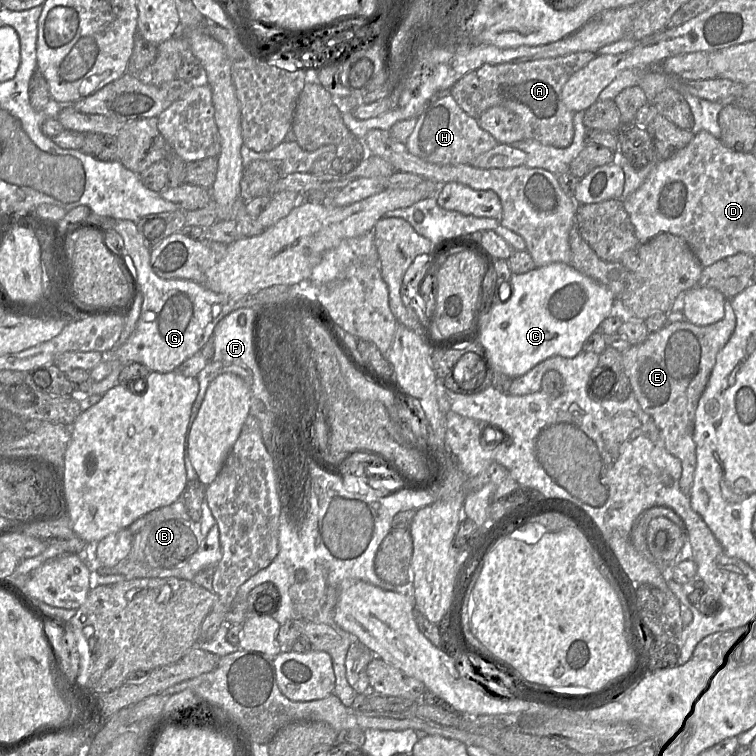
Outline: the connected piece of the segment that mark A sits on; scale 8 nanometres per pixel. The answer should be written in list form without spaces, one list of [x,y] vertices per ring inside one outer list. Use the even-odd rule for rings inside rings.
[[[585,51],[520,63],[484,64],[456,82],[450,89],[450,94],[460,108],[475,120],[487,109],[502,106],[517,116],[524,139],[566,148],[574,137],[574,112],[563,103],[561,91],[569,78],[594,57],[595,53]]]

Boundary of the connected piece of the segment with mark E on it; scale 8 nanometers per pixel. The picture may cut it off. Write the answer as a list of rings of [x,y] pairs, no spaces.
[[[726,300],[723,318],[710,325],[698,326],[688,321],[667,323],[647,339],[622,353],[624,371],[632,392],[642,410],[655,422],[666,449],[681,462],[680,486],[690,492],[696,466],[696,445],[693,440],[695,411],[717,354],[729,340],[736,323],[735,313]]]

